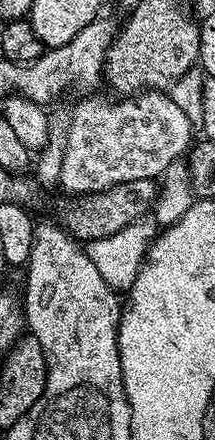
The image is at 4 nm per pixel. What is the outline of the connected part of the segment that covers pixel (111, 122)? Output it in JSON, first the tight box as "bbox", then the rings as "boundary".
{"bbox":[59,91,194,197],"boundary":[[[142,91],[131,97],[116,97],[113,98],[113,103],[108,99],[99,99],[98,96],[92,95],[89,99],[84,99],[77,105],[68,115],[68,132],[66,133],[66,154],[62,157],[62,177],[59,181],[61,188],[65,187],[68,191],[73,191],[73,196],[79,197],[82,195],[90,195],[93,191],[105,191],[108,187],[113,187],[119,183],[126,181],[138,181],[139,179],[155,180],[157,177],[163,176],[166,165],[170,165],[176,159],[181,158],[191,148],[194,142],[194,126],[190,119],[186,117],[182,110],[178,109],[174,101],[168,93],[164,91]]]}

